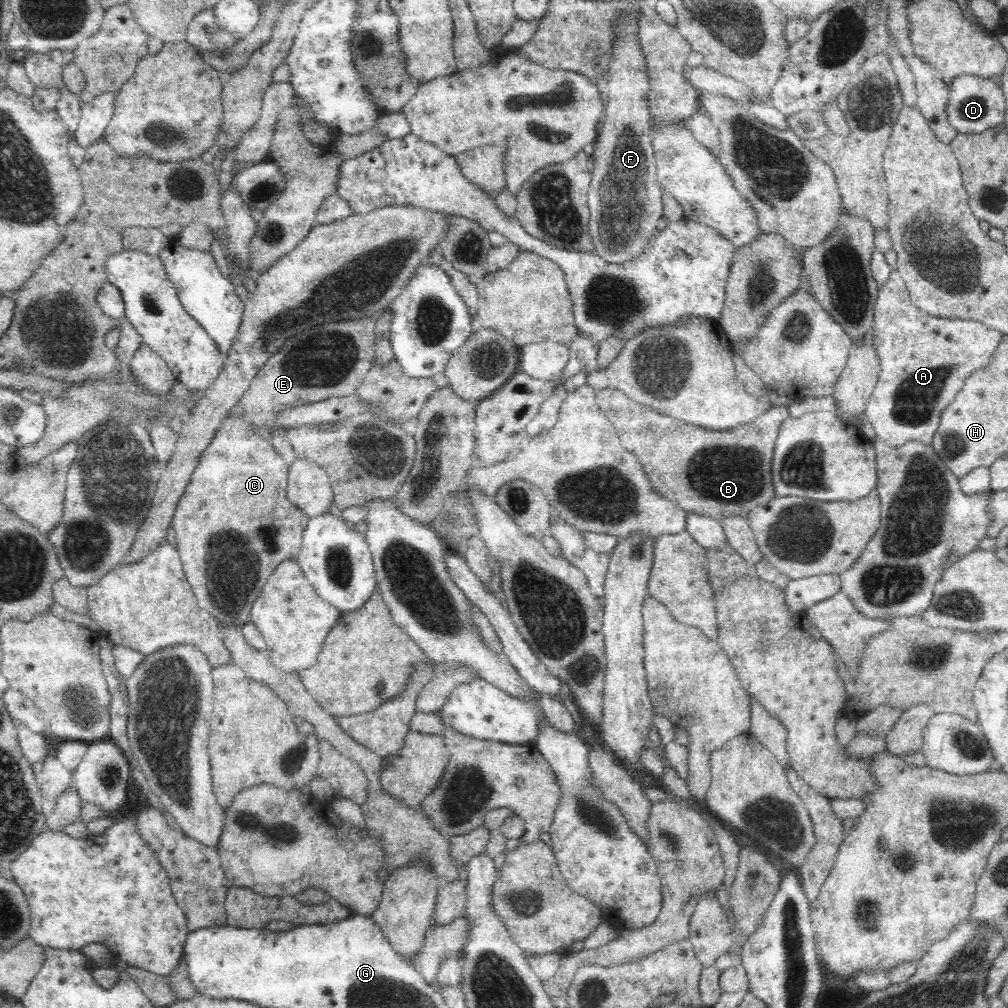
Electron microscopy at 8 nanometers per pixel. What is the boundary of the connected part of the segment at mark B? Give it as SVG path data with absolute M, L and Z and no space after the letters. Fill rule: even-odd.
M616 388L599 390L595 392L597 403L608 416L608 420L618 428L622 446L626 450L632 450L644 470L648 473L648 479L652 483L652 489L662 492L662 495L672 502L676 502L682 510L699 515L709 516L721 522L726 515L738 515L748 517L749 512L757 506L770 502L775 497L775 487L771 475L773 463L773 450L780 432L780 425L790 417L787 405L774 405L764 414L760 414L752 424L740 426L738 430L704 430L692 424L684 422L672 422L672 418L658 414L652 408L640 406L634 400L630 402L626 395Z

